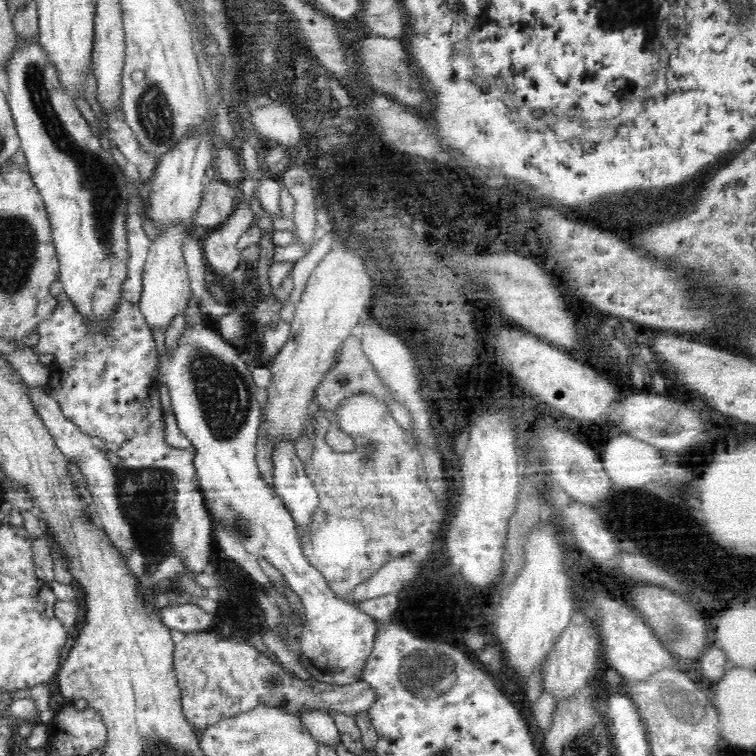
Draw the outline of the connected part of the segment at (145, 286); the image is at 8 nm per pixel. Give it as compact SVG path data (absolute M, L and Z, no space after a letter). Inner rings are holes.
M180 228L161 230L160 238L150 246L147 261L143 271L142 294L138 302L140 312L152 334L156 330L168 332L170 324L176 316L185 316L185 310L191 296L190 272L183 257L183 241L190 236L191 231Z

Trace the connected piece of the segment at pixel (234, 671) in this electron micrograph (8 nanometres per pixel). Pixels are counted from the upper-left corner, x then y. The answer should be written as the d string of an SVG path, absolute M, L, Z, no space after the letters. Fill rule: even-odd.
M222 630L194 632L171 631L174 641L172 670L181 691L184 717L198 734L220 724L222 720L232 720L240 714L252 712L256 708L277 708L301 718L304 710L318 710L326 713L342 713L356 716L368 712L376 701L376 694L368 683L358 682L352 686L334 686L320 683L310 678L301 680L297 672L284 668L265 648L258 649L252 642L222 634ZM278 674L278 686L269 686L267 679Z

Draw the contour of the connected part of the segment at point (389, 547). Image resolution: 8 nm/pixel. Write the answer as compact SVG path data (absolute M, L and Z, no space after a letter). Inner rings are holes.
M357 394L344 400L337 408L337 425L354 439L354 452L334 452L325 439L332 421L328 420L326 411L322 409L313 415L316 419L316 422L311 423L314 449L305 464L305 471L318 491L319 503L313 512L309 535L301 545L304 556L322 573L336 596L348 602L350 592L378 572L386 562L403 556L416 544L438 541L446 511L426 483L423 460L420 453L414 452L416 443L412 435L398 425L384 399L370 394Z

